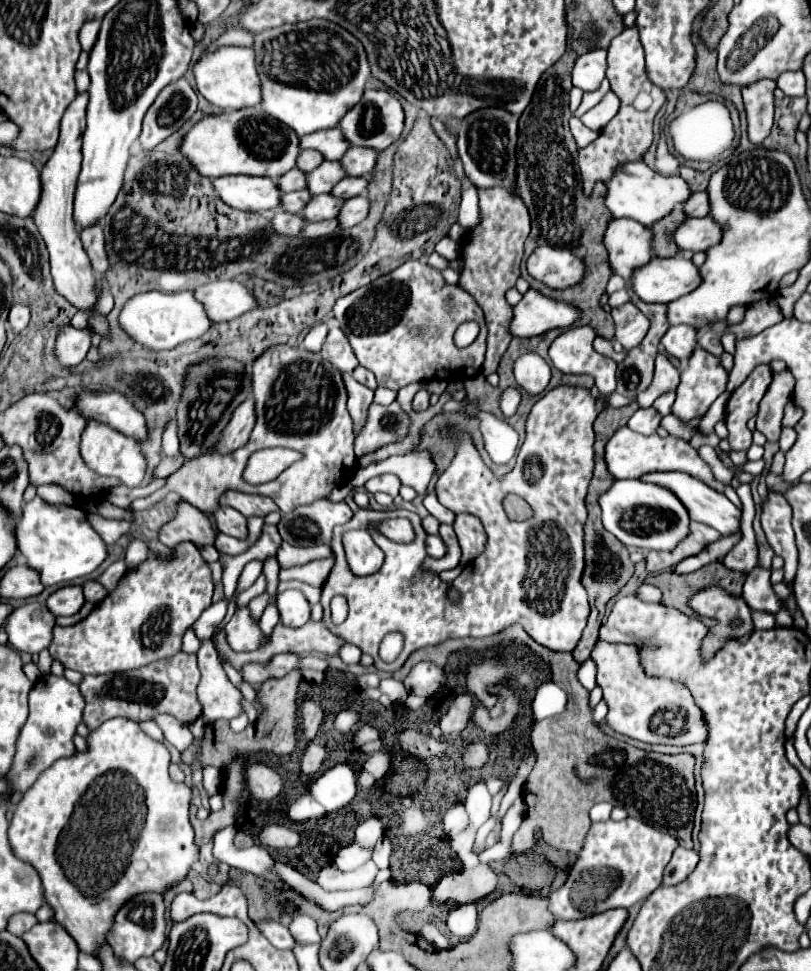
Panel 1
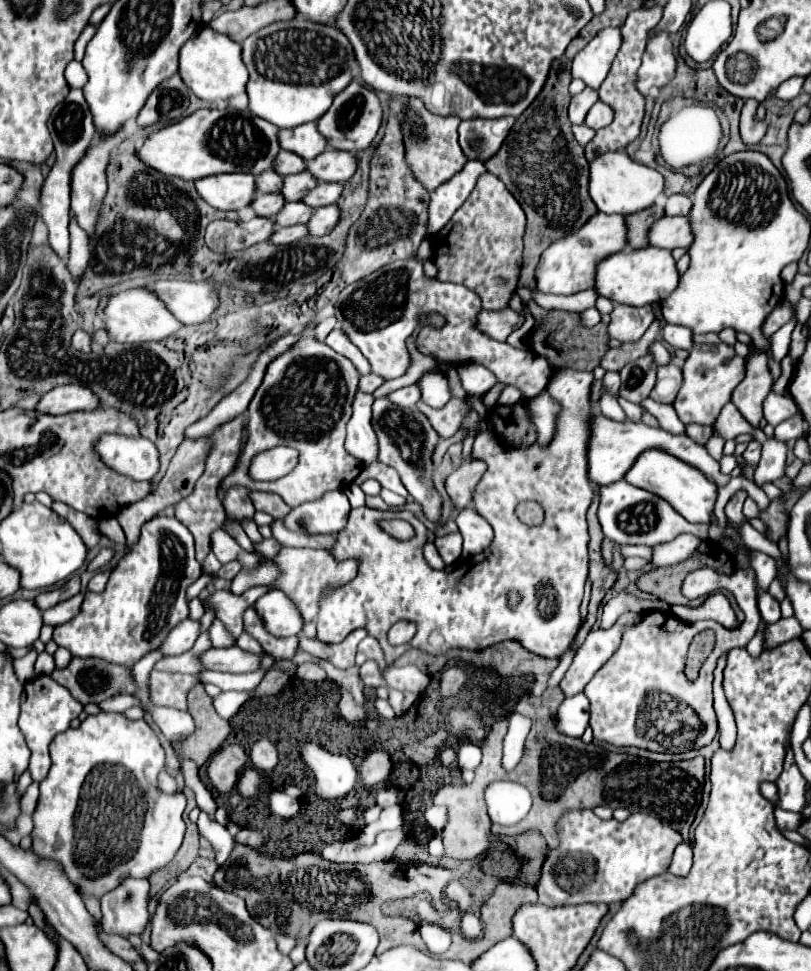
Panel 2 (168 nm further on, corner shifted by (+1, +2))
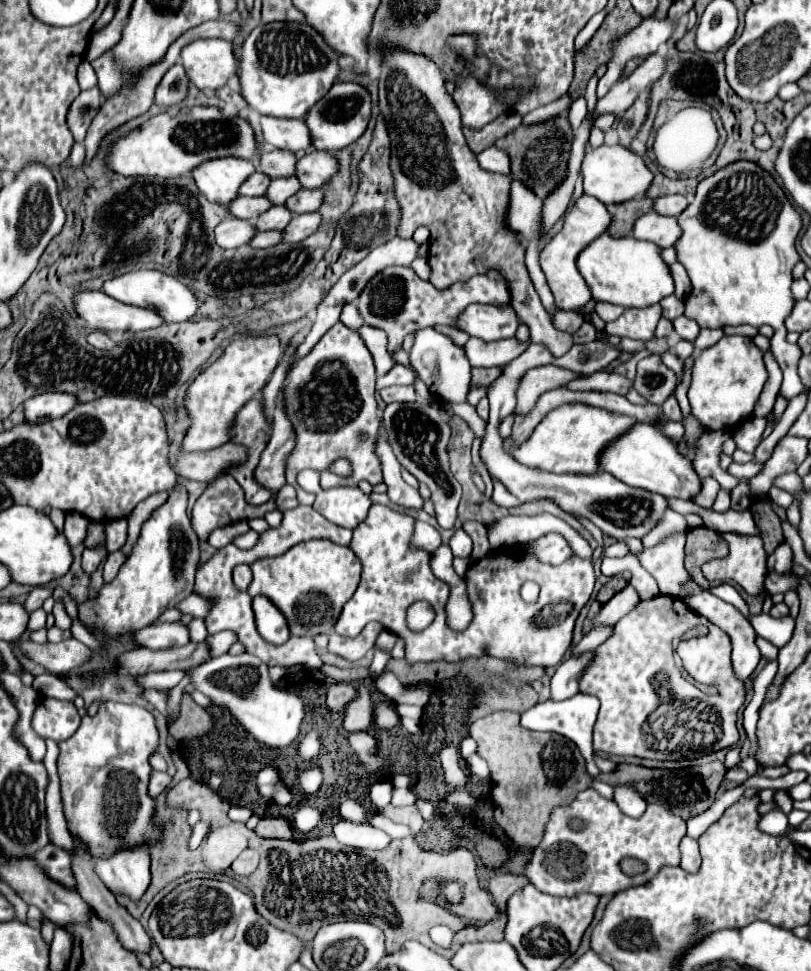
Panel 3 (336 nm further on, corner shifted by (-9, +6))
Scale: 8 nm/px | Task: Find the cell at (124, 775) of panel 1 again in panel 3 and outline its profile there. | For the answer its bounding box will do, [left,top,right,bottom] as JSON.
[58,701,160,857]

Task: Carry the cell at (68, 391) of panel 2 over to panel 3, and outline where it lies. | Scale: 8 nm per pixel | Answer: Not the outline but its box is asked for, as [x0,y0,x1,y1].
[24,393,76,423]

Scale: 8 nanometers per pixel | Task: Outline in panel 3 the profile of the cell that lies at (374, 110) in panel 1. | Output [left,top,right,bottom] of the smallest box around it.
[304,83,370,151]

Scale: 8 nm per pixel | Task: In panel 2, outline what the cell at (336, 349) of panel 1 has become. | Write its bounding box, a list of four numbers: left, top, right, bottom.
[326,325,370,373]

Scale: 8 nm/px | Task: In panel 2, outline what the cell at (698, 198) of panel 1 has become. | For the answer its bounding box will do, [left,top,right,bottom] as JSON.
[666,195,692,215]

